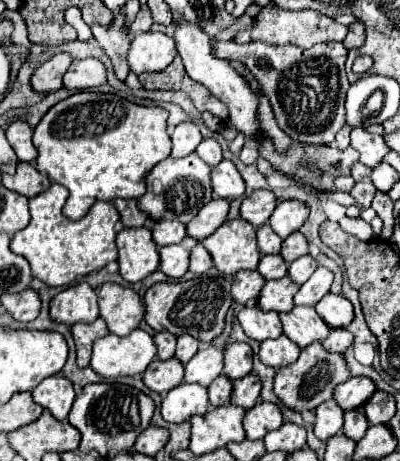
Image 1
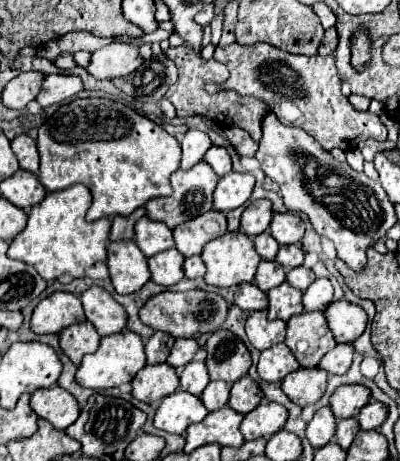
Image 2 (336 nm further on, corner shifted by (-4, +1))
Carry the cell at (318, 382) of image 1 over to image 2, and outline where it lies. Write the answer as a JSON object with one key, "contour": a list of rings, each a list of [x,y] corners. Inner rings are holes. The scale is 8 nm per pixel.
{"contour":[[[320,367],[314,369],[298,369],[284,377],[282,391],[300,407],[316,403],[326,391],[328,373]]]}

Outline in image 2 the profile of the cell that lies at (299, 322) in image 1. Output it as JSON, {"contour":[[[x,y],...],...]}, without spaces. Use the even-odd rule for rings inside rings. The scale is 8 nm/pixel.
{"contour":[[[322,311],[294,315],[286,323],[284,343],[296,355],[300,367],[308,367],[308,369],[316,367],[318,361],[336,345],[334,335]],[[288,333],[290,333],[290,341],[288,341]]]}

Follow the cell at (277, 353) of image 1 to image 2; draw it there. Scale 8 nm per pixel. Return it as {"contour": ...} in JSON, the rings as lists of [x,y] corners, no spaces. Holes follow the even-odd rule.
{"contour":[[[278,343],[266,351],[260,353],[260,361],[258,361],[258,375],[264,381],[282,381],[288,373],[300,369],[296,357],[292,355],[292,351],[284,345]]]}

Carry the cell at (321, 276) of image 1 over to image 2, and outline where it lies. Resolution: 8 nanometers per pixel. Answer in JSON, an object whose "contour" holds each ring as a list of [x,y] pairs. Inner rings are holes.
{"contour":[[[316,279],[304,291],[304,309],[306,311],[326,311],[332,303],[332,285],[328,279]]]}

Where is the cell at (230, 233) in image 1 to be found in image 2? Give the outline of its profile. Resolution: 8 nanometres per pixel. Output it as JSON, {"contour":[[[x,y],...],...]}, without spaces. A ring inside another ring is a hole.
{"contour":[[[242,231],[226,233],[206,243],[200,257],[206,265],[204,281],[214,287],[234,287],[252,281],[260,263],[254,241]]]}

